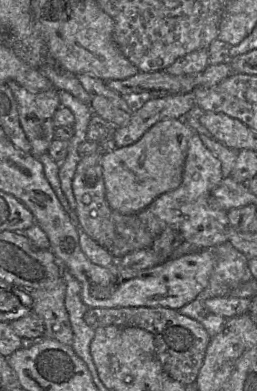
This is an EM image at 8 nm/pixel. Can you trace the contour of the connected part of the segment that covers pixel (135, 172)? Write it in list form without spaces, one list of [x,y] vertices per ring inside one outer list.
[[[167,119],[154,124],[137,142],[125,147],[110,147],[101,165],[106,200],[113,211],[137,214],[157,197],[182,183],[188,142],[196,133],[183,119]]]

